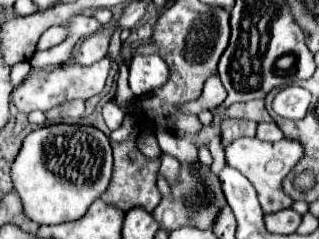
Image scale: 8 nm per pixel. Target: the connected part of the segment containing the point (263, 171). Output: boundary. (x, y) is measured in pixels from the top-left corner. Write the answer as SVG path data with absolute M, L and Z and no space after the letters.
M238 138L226 148L226 164L240 170L256 188L264 214L272 214L292 206L292 200L282 192L282 178L302 158L302 146L296 140L282 138L280 142L262 142L258 138Z

